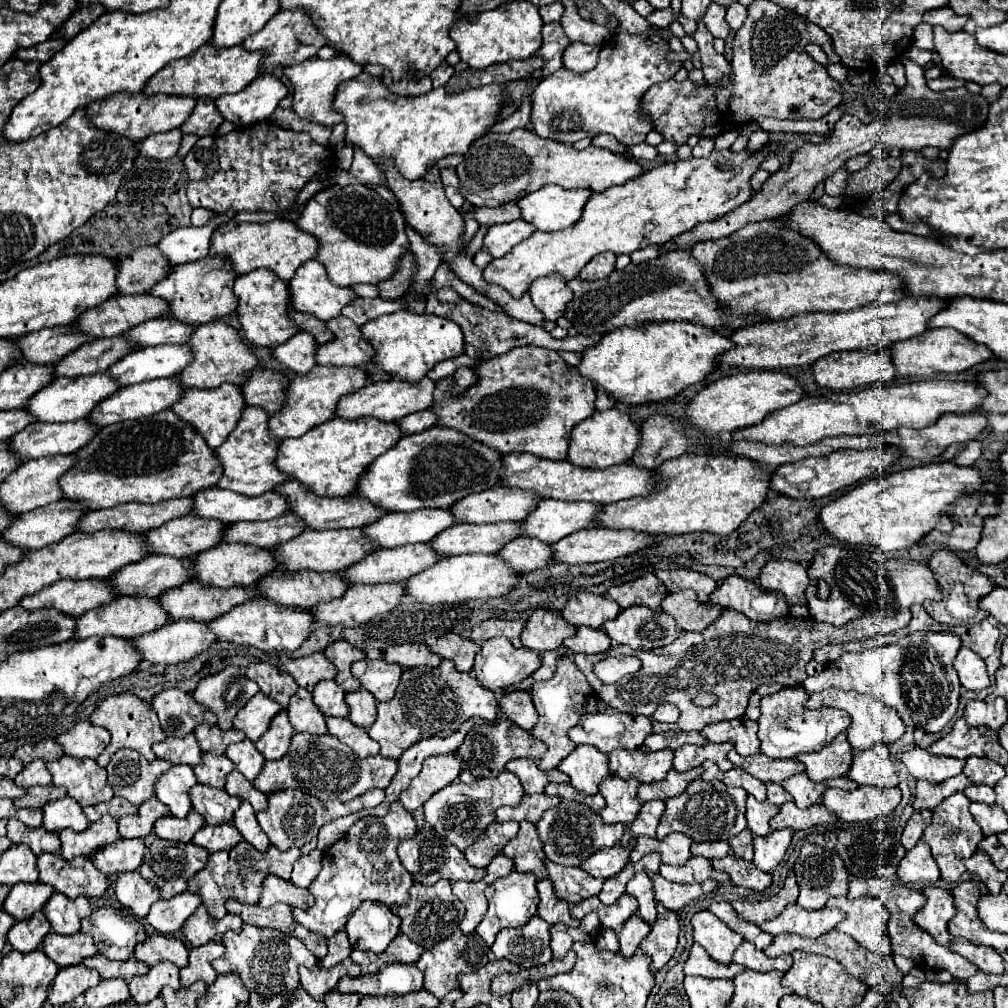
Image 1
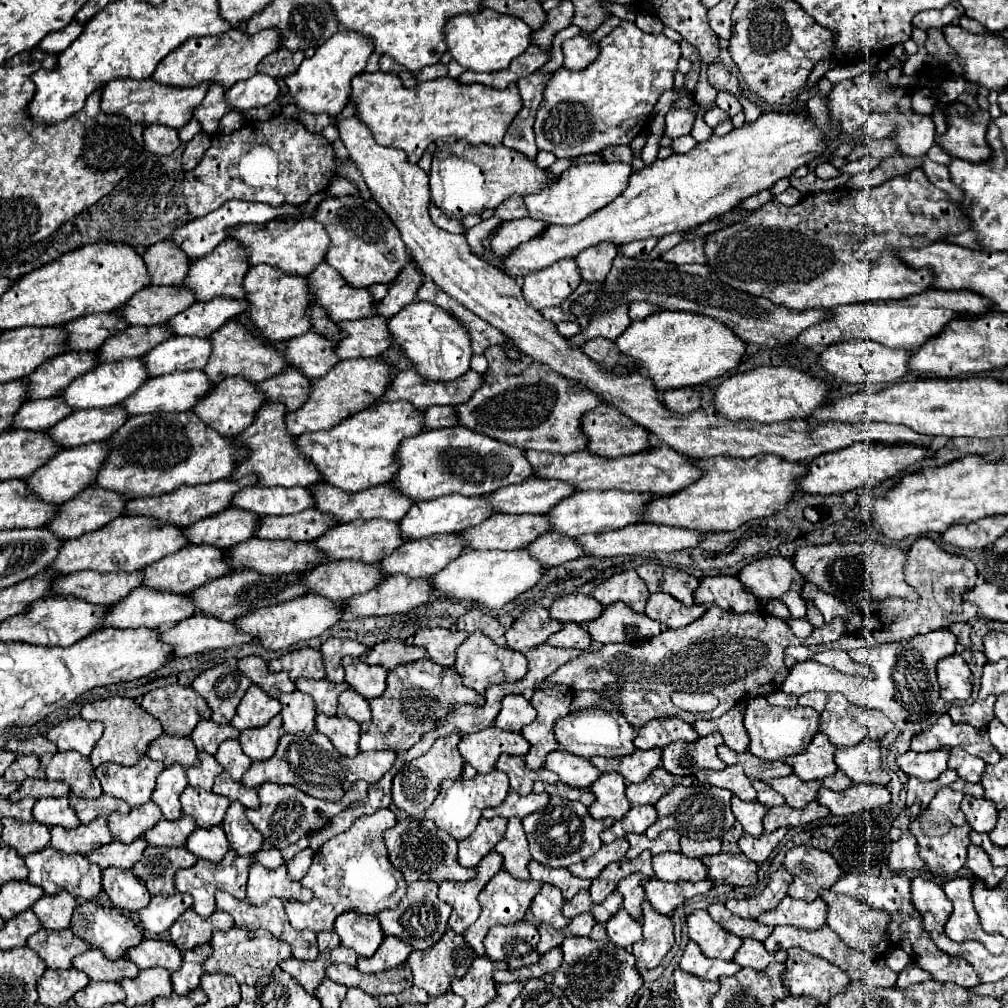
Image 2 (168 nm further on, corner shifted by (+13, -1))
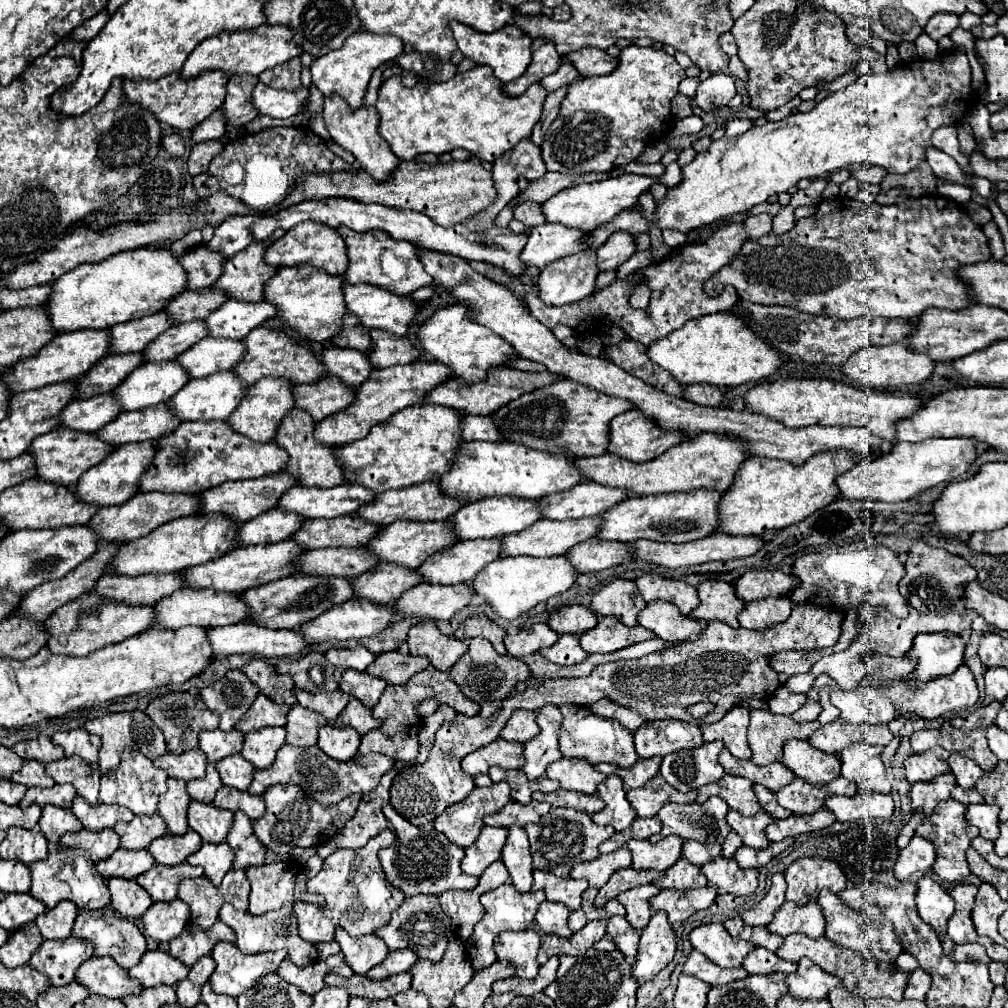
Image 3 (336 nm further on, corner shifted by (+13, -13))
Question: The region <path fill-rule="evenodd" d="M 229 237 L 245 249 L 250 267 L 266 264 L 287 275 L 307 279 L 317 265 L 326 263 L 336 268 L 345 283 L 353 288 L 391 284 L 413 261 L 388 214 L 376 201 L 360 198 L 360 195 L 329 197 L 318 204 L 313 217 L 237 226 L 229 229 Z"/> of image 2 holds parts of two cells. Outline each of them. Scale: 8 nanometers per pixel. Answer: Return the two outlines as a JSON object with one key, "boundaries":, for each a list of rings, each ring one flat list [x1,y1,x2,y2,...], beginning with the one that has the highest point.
{"boundaries":[[[360,195,332,196,318,204,313,219,320,222,329,234,325,263,336,268,345,283,353,288,391,284,413,261,398,228,373,199,363,199]],[[313,217,271,220,266,224,244,224,229,229,229,237,237,240,247,253,250,267,269,265,284,271,287,275,309,277,317,265,325,263,325,253,328,253,329,234,320,222]]]}

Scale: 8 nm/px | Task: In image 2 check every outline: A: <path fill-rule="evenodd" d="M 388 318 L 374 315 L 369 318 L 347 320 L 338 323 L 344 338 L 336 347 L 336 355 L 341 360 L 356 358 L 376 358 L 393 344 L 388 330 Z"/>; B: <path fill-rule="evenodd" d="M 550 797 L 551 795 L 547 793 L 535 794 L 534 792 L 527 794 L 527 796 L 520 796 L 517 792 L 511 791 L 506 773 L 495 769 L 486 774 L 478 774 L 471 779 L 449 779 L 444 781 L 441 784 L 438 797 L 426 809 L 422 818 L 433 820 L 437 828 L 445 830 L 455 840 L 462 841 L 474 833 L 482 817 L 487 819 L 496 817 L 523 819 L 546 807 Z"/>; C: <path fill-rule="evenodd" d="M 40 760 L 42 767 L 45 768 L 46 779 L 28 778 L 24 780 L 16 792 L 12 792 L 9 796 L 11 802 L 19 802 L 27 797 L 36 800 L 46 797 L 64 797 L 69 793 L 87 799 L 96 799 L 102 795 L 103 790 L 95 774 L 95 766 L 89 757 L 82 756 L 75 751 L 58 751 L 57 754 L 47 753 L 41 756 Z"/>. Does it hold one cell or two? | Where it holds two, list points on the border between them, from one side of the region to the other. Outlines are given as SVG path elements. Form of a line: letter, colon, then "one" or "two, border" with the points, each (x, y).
A: one
B: two, border (510, 790), (498, 805), (487, 807), (481, 813), (482, 816)
C: two, border (46, 779), (63, 780), (71, 792)

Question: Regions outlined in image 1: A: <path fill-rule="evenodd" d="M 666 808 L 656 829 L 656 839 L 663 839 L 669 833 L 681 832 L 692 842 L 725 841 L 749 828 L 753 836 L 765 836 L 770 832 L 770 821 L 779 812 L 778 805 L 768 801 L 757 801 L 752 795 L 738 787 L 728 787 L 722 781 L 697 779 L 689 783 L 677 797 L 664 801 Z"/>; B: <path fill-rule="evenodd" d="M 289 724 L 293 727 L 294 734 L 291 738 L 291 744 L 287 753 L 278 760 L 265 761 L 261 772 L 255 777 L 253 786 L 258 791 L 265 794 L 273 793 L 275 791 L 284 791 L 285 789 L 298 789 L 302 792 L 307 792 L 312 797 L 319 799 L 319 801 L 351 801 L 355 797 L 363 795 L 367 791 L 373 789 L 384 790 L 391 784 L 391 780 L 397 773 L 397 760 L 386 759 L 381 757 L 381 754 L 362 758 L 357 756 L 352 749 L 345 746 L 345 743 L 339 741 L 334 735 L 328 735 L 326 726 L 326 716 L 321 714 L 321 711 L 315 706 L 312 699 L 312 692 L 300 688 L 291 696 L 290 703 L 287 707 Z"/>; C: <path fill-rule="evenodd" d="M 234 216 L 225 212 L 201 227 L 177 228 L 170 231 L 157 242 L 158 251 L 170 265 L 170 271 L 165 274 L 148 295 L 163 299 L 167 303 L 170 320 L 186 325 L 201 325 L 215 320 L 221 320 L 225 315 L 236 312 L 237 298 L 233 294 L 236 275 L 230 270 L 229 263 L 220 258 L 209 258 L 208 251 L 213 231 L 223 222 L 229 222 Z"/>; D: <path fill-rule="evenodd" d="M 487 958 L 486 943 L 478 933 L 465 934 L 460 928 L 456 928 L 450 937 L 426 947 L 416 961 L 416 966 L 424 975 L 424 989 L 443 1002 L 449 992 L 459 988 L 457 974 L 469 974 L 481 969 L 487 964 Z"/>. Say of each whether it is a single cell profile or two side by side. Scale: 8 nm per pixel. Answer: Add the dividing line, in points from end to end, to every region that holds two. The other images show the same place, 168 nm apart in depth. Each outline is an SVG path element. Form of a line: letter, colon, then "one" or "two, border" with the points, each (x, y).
A: two, border (748, 795), (745, 800), (746, 827)
B: two, border (294, 733), (311, 734), (327, 734)
C: two, border (207, 257), (204, 256), (198, 260), (177, 264), (170, 268)
D: one

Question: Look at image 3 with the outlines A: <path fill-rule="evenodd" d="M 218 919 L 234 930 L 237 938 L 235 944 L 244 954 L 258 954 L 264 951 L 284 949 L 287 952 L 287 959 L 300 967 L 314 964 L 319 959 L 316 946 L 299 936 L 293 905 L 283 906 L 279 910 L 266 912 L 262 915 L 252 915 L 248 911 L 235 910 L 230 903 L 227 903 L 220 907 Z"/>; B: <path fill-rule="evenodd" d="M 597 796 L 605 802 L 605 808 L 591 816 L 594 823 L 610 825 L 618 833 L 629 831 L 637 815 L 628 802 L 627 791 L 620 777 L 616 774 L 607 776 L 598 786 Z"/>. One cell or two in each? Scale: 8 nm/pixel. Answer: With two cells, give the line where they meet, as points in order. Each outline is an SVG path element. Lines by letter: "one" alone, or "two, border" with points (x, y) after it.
A: one
B: one

